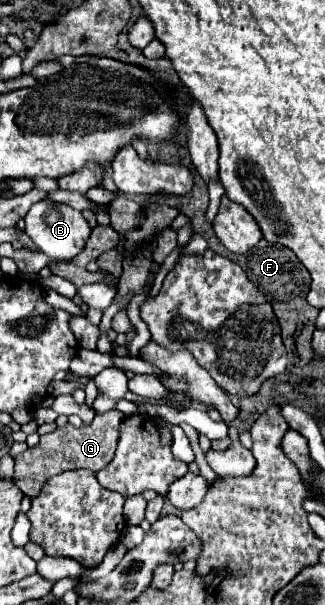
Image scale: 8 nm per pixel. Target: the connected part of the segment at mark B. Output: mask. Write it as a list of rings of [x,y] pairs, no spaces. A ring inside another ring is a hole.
[[[40,201],[40,203],[34,203],[28,211],[28,215],[24,217],[26,221],[26,229],[24,233],[38,245],[38,249],[50,257],[58,257],[58,259],[72,259],[76,257],[88,237],[90,237],[90,225],[88,221],[82,217],[80,211],[72,209],[70,205],[64,205],[64,203],[52,203],[52,201]]]

